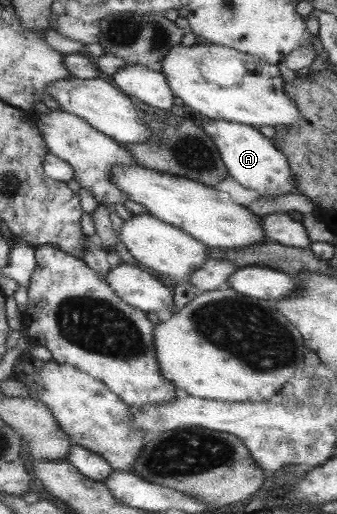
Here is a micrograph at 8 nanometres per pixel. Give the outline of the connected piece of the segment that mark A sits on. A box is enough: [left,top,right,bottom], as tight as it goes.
[202,120,295,196]

